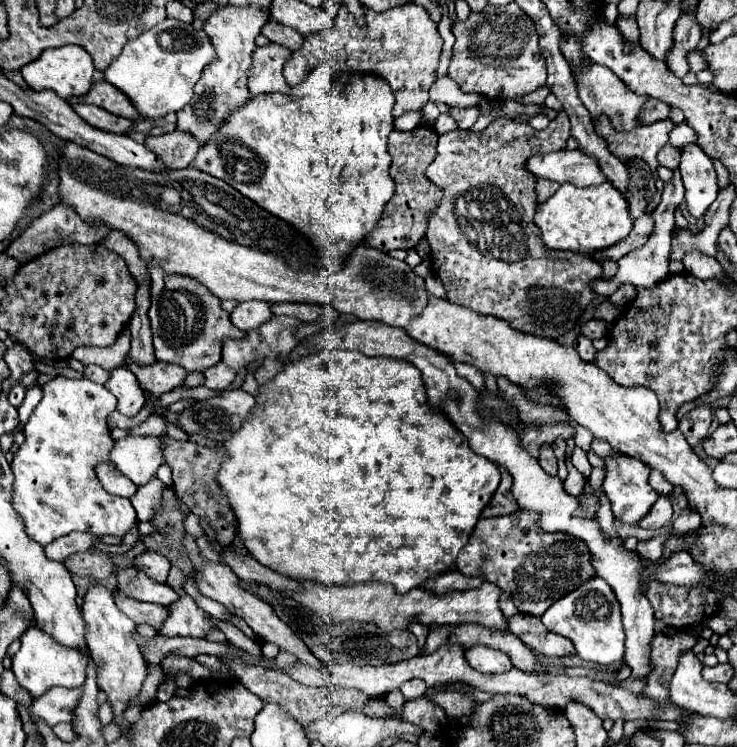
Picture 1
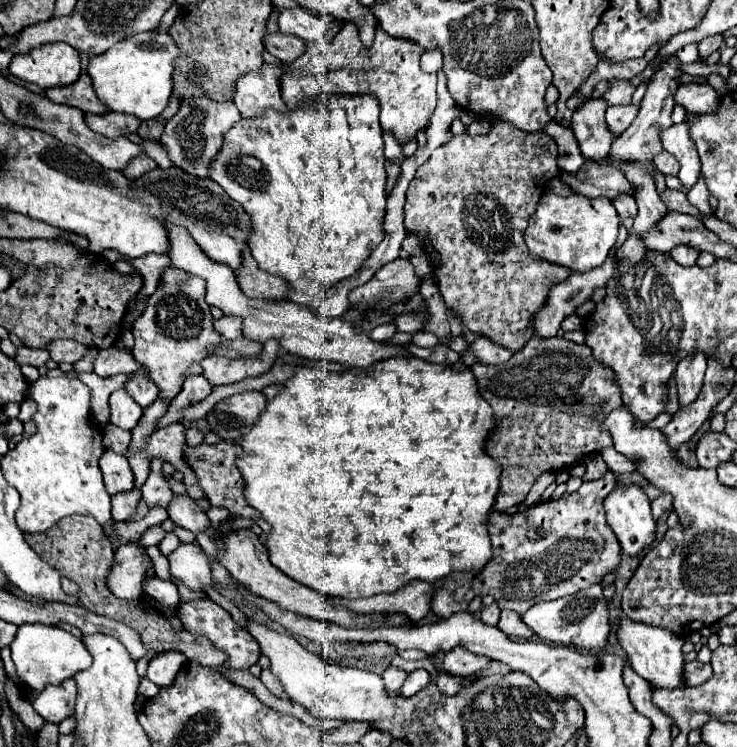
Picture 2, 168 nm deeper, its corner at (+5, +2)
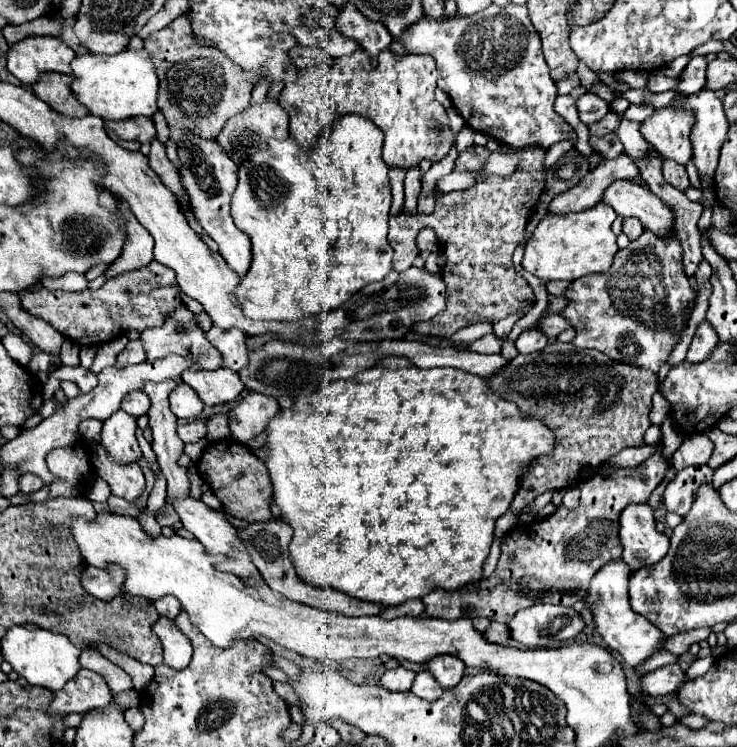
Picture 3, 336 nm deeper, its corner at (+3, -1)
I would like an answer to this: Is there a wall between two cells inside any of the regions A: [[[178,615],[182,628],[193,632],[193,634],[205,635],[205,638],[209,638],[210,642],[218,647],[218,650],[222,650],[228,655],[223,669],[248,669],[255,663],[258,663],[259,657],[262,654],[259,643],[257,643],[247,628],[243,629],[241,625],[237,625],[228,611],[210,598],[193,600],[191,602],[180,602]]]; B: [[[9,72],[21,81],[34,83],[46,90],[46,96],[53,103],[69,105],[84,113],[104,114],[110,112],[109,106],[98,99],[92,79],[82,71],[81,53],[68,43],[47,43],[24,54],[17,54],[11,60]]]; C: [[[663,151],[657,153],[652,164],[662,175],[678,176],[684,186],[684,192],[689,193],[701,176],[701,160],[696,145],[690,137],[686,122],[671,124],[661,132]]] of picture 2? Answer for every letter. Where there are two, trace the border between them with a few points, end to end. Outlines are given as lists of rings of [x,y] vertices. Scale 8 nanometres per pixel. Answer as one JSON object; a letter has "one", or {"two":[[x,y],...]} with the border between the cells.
{"A":"one","B":{"two":[[82,71],[70,84],[53,86],[46,90]]},"C":{"two":[[663,150],[668,151],[674,156],[679,165],[678,175]]}}

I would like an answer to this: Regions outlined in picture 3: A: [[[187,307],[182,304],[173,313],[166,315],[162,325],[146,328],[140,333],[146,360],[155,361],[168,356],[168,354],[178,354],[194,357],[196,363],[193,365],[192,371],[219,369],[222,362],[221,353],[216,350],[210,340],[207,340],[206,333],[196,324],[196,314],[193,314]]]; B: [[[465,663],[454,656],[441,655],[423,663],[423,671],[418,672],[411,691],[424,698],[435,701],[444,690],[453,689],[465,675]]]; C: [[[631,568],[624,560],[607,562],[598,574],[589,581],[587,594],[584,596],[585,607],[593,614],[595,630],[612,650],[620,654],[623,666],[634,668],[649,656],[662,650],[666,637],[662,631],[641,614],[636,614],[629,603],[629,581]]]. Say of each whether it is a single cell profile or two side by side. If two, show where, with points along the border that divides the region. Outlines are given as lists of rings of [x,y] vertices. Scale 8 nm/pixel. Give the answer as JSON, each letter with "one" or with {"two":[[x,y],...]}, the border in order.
{"A":"one","B":{"two":[[423,671],[428,671],[444,689]]},"C":"one"}

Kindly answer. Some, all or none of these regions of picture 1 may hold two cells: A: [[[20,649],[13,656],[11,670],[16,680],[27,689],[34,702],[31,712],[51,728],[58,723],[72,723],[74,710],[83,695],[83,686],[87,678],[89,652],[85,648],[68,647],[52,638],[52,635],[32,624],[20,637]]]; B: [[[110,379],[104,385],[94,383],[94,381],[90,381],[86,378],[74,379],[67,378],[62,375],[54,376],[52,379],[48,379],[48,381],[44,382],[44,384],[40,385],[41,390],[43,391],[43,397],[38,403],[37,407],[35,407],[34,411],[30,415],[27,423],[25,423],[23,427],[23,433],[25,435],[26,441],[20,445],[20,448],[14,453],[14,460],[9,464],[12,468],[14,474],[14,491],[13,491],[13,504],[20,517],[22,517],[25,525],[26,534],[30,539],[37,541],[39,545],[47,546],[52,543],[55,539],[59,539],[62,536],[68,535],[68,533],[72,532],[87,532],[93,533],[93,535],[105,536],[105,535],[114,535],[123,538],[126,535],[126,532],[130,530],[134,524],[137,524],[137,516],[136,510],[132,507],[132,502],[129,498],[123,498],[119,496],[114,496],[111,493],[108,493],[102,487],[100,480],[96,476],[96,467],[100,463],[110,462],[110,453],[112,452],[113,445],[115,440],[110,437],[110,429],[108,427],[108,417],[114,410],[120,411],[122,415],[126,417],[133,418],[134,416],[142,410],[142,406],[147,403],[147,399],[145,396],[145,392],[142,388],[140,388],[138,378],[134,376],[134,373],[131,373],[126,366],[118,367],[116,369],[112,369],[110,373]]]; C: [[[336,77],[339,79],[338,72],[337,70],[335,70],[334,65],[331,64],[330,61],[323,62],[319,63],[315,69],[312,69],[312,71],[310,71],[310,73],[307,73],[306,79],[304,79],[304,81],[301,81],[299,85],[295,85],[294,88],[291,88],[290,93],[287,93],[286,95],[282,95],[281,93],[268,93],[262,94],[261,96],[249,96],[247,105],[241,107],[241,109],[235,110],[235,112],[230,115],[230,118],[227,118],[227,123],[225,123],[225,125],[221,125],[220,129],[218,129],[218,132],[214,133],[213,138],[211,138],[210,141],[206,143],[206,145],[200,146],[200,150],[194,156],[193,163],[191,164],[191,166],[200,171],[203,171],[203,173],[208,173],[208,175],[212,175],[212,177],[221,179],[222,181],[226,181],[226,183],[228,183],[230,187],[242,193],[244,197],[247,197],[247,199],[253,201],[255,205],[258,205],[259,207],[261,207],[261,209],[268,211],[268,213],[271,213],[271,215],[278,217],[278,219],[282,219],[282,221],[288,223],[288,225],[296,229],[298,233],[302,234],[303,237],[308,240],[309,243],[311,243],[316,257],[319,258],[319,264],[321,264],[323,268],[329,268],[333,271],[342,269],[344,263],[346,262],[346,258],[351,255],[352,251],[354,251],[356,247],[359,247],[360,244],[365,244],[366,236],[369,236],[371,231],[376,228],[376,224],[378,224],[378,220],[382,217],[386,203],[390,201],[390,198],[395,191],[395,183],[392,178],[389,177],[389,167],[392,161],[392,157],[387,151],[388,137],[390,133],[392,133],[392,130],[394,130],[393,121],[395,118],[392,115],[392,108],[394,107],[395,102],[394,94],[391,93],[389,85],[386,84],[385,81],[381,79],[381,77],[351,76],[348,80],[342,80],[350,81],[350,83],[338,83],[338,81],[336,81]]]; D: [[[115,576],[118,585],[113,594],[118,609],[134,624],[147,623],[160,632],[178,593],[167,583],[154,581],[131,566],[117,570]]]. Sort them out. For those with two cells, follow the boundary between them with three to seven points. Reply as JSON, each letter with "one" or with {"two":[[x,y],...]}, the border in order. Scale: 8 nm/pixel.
{"A":{"two":[[82,687],[66,688],[54,686],[34,698]]},"B":{"two":[[103,386],[115,398],[115,409]]},"C":"one","D":{"two":[[117,588],[138,600],[161,604],[168,608]]}}

